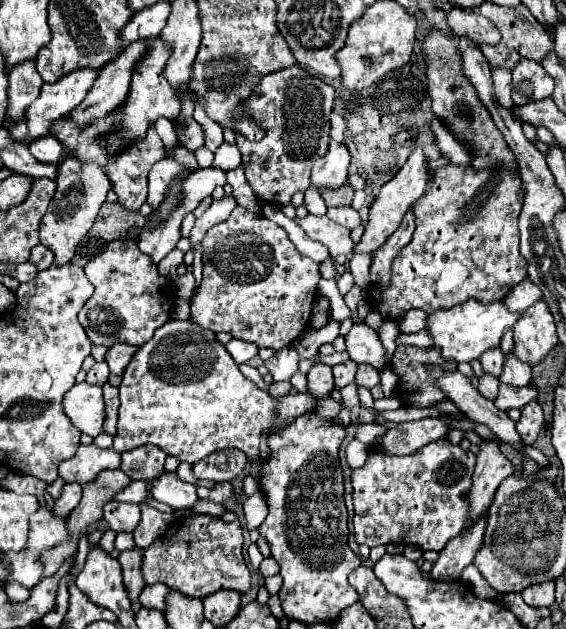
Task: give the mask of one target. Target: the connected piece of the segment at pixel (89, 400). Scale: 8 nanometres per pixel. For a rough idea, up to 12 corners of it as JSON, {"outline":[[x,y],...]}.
{"outline":[[75,383],[63,407],[81,433],[103,431],[99,385]]}

